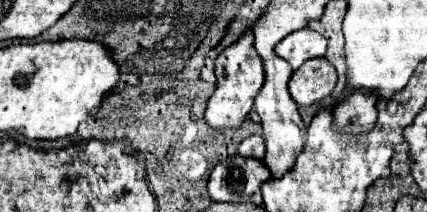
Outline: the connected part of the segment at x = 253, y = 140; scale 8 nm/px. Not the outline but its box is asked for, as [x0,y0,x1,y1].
[239,135,265,159]

